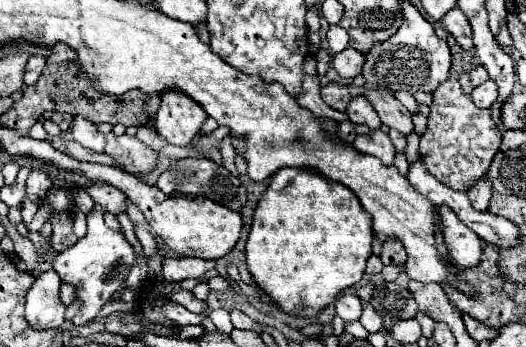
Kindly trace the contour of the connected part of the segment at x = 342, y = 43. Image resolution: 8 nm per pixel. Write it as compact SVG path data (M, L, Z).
M329 27L327 31L327 43L333 53L339 53L347 47L347 31L343 27Z

